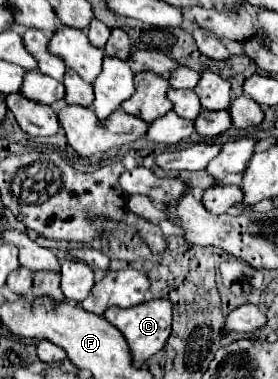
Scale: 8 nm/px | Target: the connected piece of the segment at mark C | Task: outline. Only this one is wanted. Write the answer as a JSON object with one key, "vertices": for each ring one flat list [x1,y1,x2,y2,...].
{"vertices":[[150,299,144,301,136,307,108,307,108,311,104,311,104,319,110,321,128,341,130,351,132,351,132,359,138,361,146,361,150,359,154,353,158,353,166,339,170,337,170,329,172,329,172,301,170,299]]}

